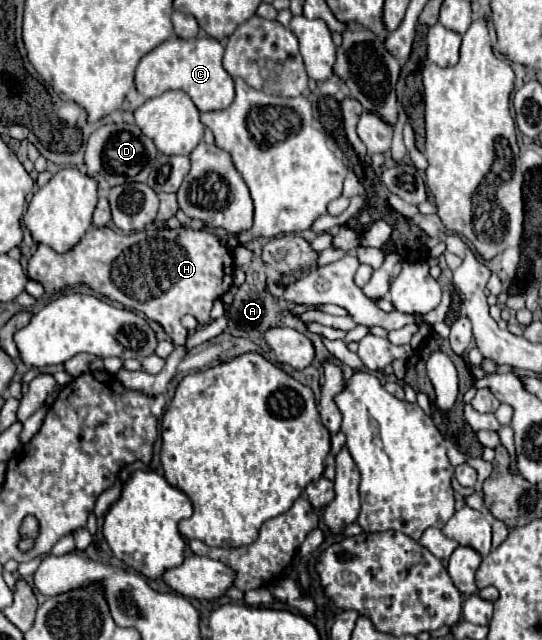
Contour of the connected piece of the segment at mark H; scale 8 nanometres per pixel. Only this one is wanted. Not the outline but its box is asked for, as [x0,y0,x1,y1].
[28,228,234,346]

